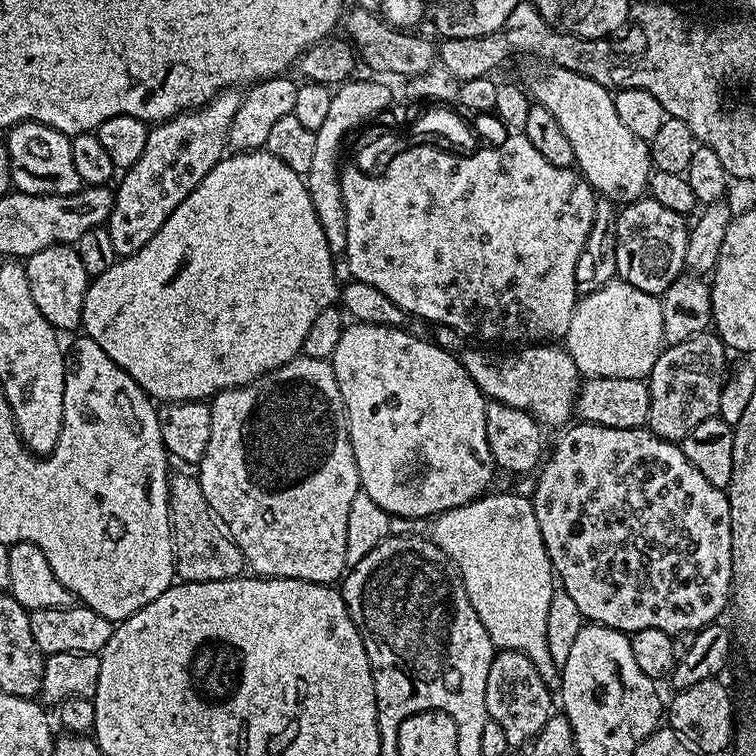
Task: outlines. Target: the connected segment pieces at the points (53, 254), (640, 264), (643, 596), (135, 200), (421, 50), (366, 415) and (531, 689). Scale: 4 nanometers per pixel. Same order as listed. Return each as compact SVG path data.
M71 244L46 246L46 250L38 250L38 254L27 257L24 269L30 282L30 298L34 298L34 306L42 310L42 318L46 318L46 322L50 322L61 333L68 332L71 328L79 329L90 278L75 247Z
M641 198L633 204L625 204L616 214L616 237L618 238L617 277L651 296L663 296L665 290L685 271L686 246L690 224L681 213L662 206L662 202Z
M576 422L568 430L557 442L556 449L547 453L535 477L536 492L530 499L538 518L538 526L542 530L542 538L546 542L546 554L552 563L555 579L563 592L574 598L574 603L578 610L582 610L585 621L604 624L608 628L617 628L619 632L629 634L651 628L669 634L697 633L707 624L719 621L720 615L729 607L732 594L732 523L727 491L718 486L710 486L710 482L706 482L706 478L702 478L702 474L694 470L679 443L658 438L647 427L603 428L601 424Z
M236 90L217 92L216 97L209 104L193 108L191 112L180 112L169 120L153 123L149 127L146 150L142 150L142 158L138 158L134 166L127 168L119 177L120 185L115 185L114 188L112 212L108 215L106 227L117 257L132 256L138 250L142 250L142 246L146 246L146 242L150 242L150 238L154 238L154 234L162 230L162 222L166 222L166 218L174 214L174 210L194 191L198 182L202 182L202 178L210 174L212 167L224 159L230 122L234 118L235 111L238 110L240 98L241 93Z
M354 8L345 13L343 27L346 26L347 37L357 51L359 61L364 63L374 74L396 74L401 78L429 73L432 64L435 65L438 50L435 41L432 42L422 36L414 36L415 33L393 28L377 13L372 14L364 8Z
M352 322L345 327L342 338L334 350L331 358L331 366L338 378L338 390L344 399L344 405L348 411L348 437L354 450L354 462L358 466L360 475L360 487L392 518L397 516L409 516L416 520L419 516L435 518L440 513L468 504L471 500L479 500L489 491L488 483L492 480L494 465L490 454L490 442L486 442L486 397L480 387L470 378L470 374L464 369L463 363L451 351L442 349L431 339L419 340L411 336L403 327L390 325L372 325Z
M501 649L493 655L486 678L486 710L489 721L502 730L506 744L518 746L535 739L555 708L553 691L546 686L537 667L524 652Z

